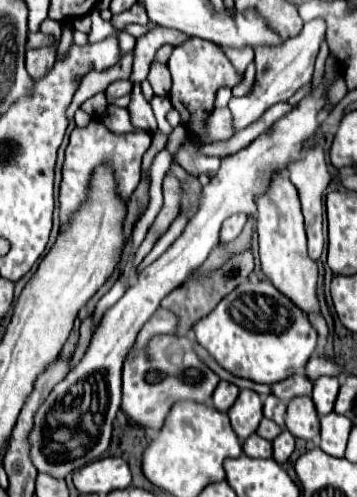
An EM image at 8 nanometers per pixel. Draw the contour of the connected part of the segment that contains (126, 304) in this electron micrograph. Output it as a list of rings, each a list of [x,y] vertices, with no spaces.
[[[327,60],[327,64],[325,64],[325,76],[323,76],[321,88],[317,92],[311,90],[311,94],[307,98],[303,98],[287,116],[283,116],[281,120],[277,120],[273,124],[273,128],[271,128],[269,134],[261,134],[259,138],[255,138],[241,152],[237,152],[237,154],[227,156],[227,158],[221,160],[221,168],[217,170],[217,176],[207,186],[203,186],[199,208],[197,208],[195,216],[187,222],[183,234],[153,264],[149,264],[147,268],[143,268],[143,272],[135,278],[137,282],[133,282],[129,286],[129,290],[123,294],[123,298],[105,312],[101,324],[97,326],[97,330],[93,334],[91,346],[87,348],[87,352],[81,358],[81,362],[53,388],[53,392],[47,398],[47,402],[39,408],[39,412],[35,416],[35,428],[33,428],[31,436],[29,436],[29,440],[31,440],[31,460],[33,460],[33,464],[35,464],[35,468],[39,472],[47,472],[53,478],[65,478],[69,472],[73,472],[73,470],[77,470],[77,468],[81,468],[81,466],[97,460],[107,450],[109,440],[111,440],[113,420],[115,420],[115,414],[117,414],[119,404],[121,404],[121,366],[123,366],[127,350],[135,342],[135,336],[139,334],[139,330],[143,328],[143,324],[155,314],[155,310],[159,308],[161,300],[169,292],[173,292],[177,286],[181,286],[183,280],[187,280],[197,268],[201,268],[203,262],[213,252],[213,248],[219,246],[221,224],[229,216],[241,214],[241,212],[245,212],[249,216],[255,216],[255,212],[257,212],[255,210],[255,196],[259,196],[265,190],[265,186],[267,186],[267,182],[269,182],[269,178],[271,178],[273,172],[287,168],[289,160],[293,158],[293,152],[297,152],[297,148],[301,148],[301,144],[317,130],[317,126],[319,126],[317,114],[323,108],[323,98],[327,96],[325,86],[333,78],[335,78],[335,62]]]

